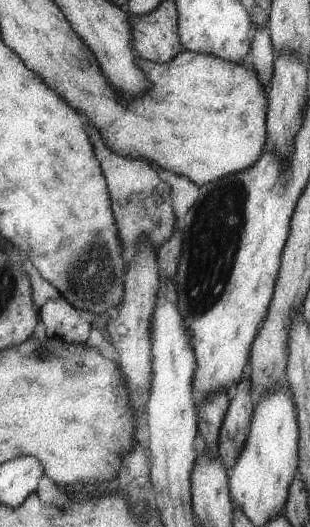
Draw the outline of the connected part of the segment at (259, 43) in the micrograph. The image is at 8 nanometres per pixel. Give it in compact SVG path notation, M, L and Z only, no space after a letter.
M256 27L255 40L252 43L252 56L249 65L255 70L260 84L268 90L273 75L273 62L276 56L269 30L266 27Z

